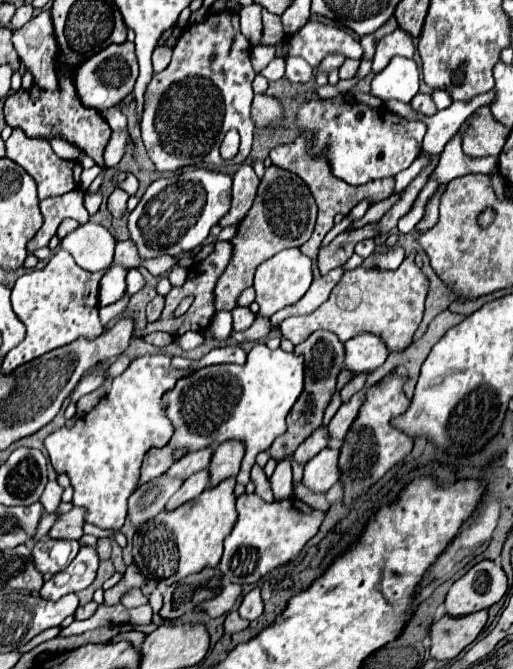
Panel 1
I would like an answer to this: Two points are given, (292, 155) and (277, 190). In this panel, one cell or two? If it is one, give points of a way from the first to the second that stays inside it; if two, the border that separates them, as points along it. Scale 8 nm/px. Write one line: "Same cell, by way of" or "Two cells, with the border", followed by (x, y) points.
Two cells, with the border (271, 165), (278, 166), (278, 168), (281, 168), (285, 173)

